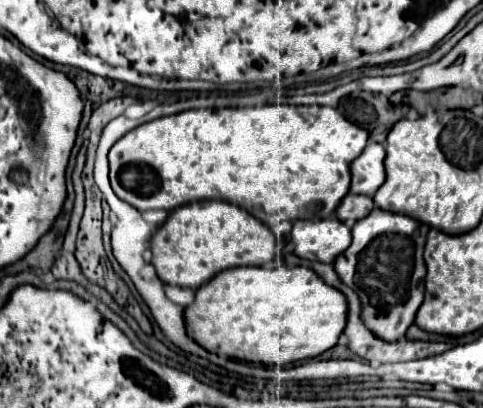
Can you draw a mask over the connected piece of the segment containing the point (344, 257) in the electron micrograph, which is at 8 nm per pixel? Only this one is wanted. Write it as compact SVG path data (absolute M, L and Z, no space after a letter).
M375 206L369 216L353 224L353 242L335 260L337 274L359 294L363 302L363 322L383 340L403 338L423 302L423 246L427 232L427 224L407 214L389 212Z

